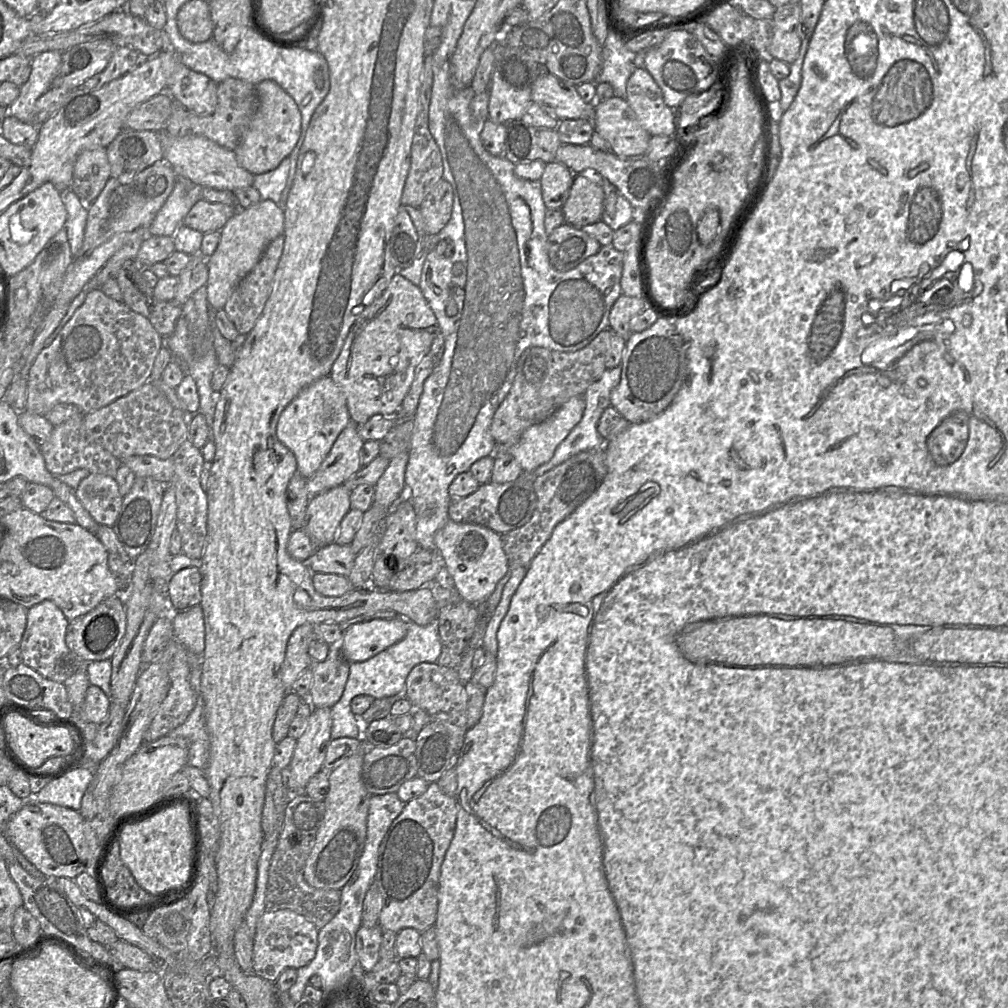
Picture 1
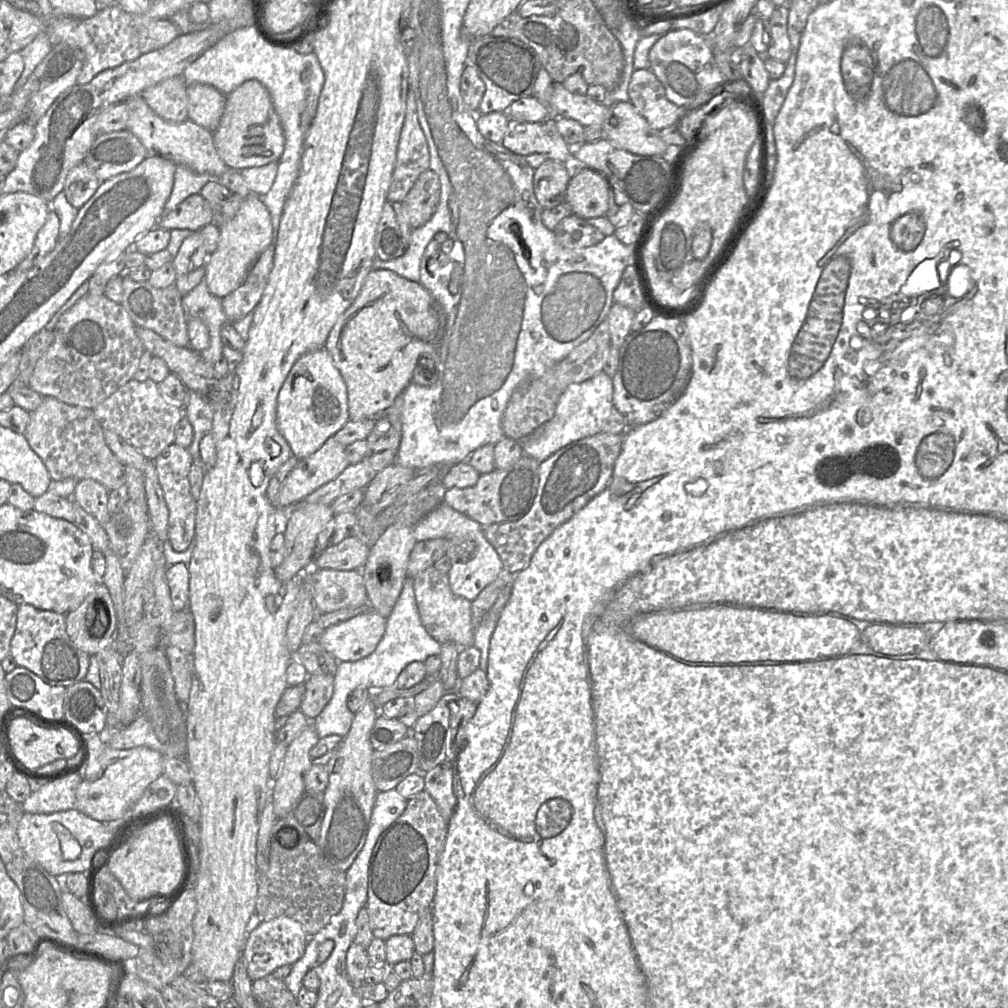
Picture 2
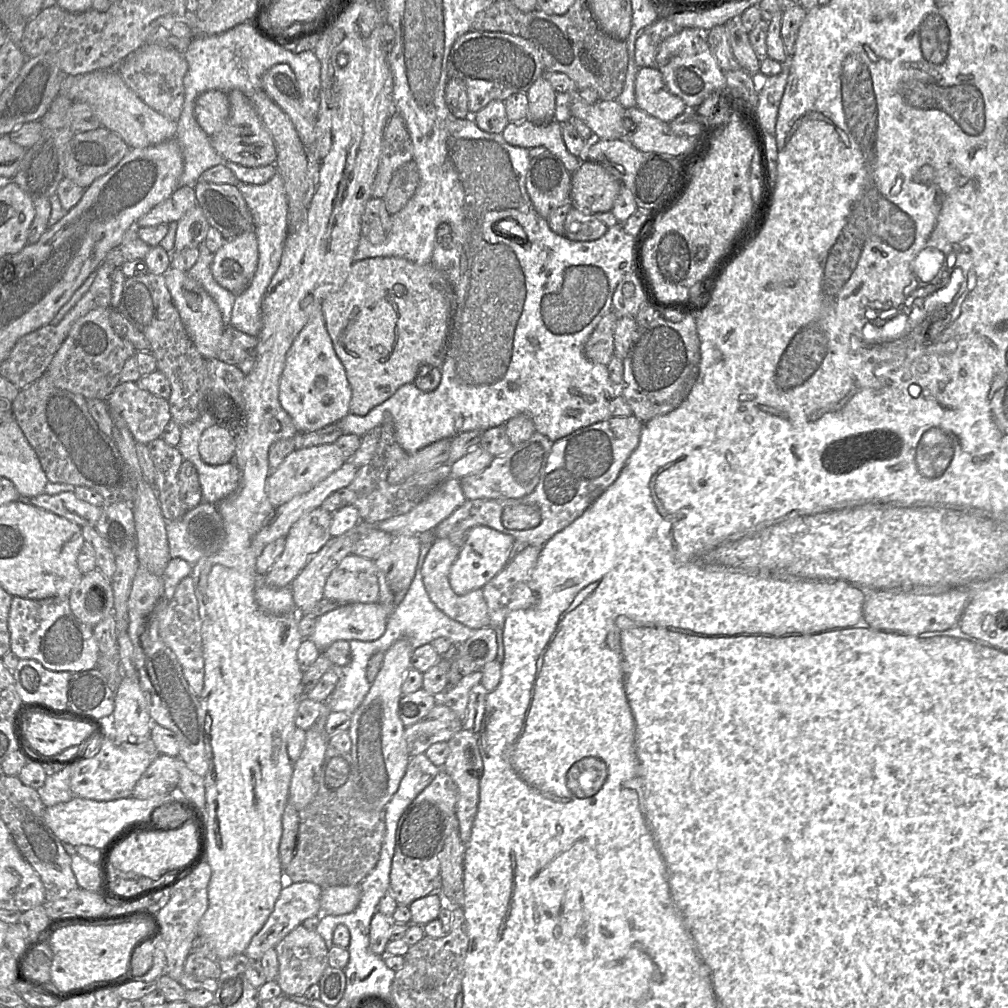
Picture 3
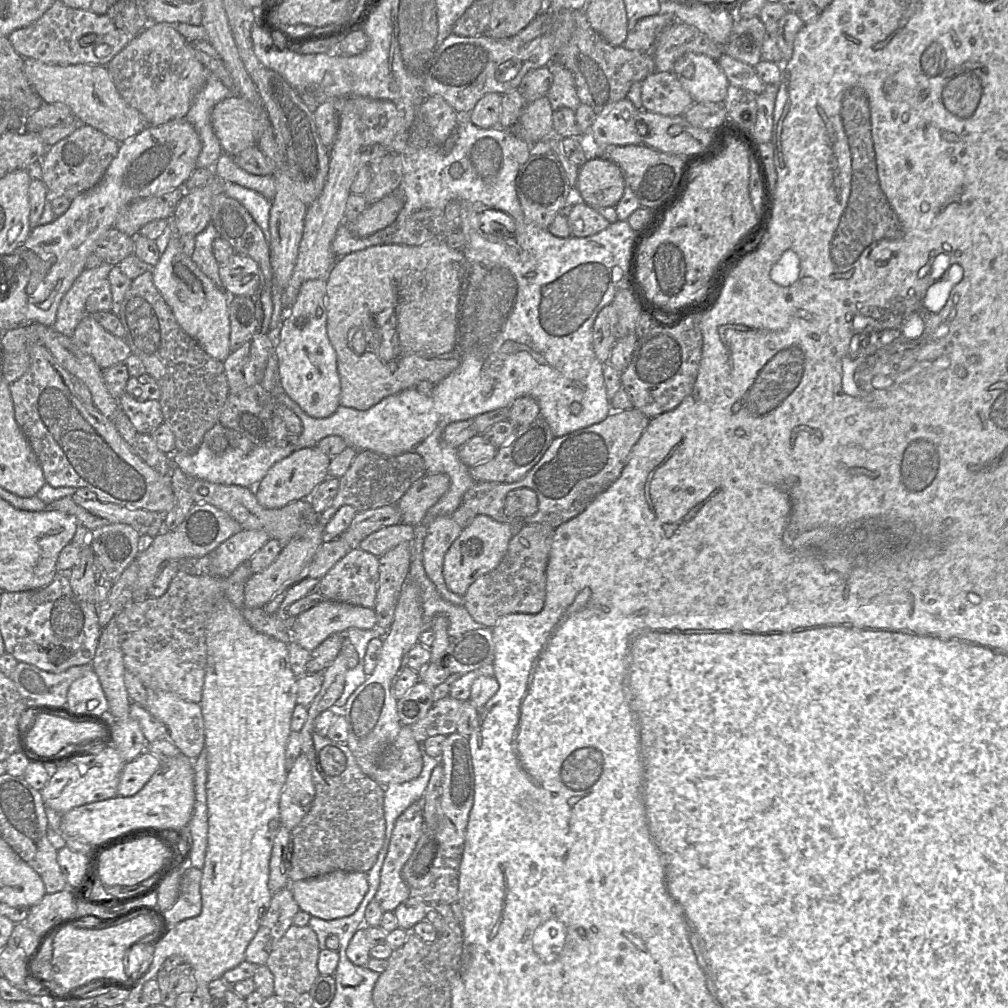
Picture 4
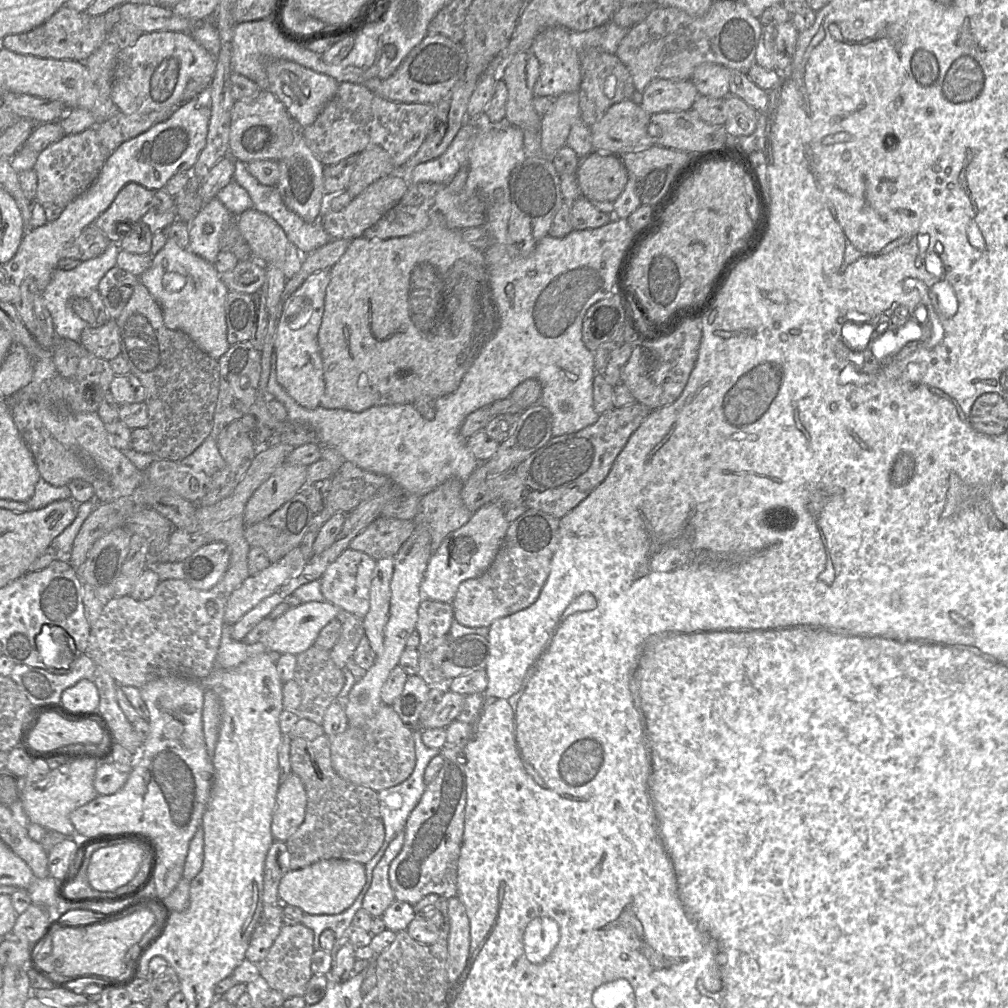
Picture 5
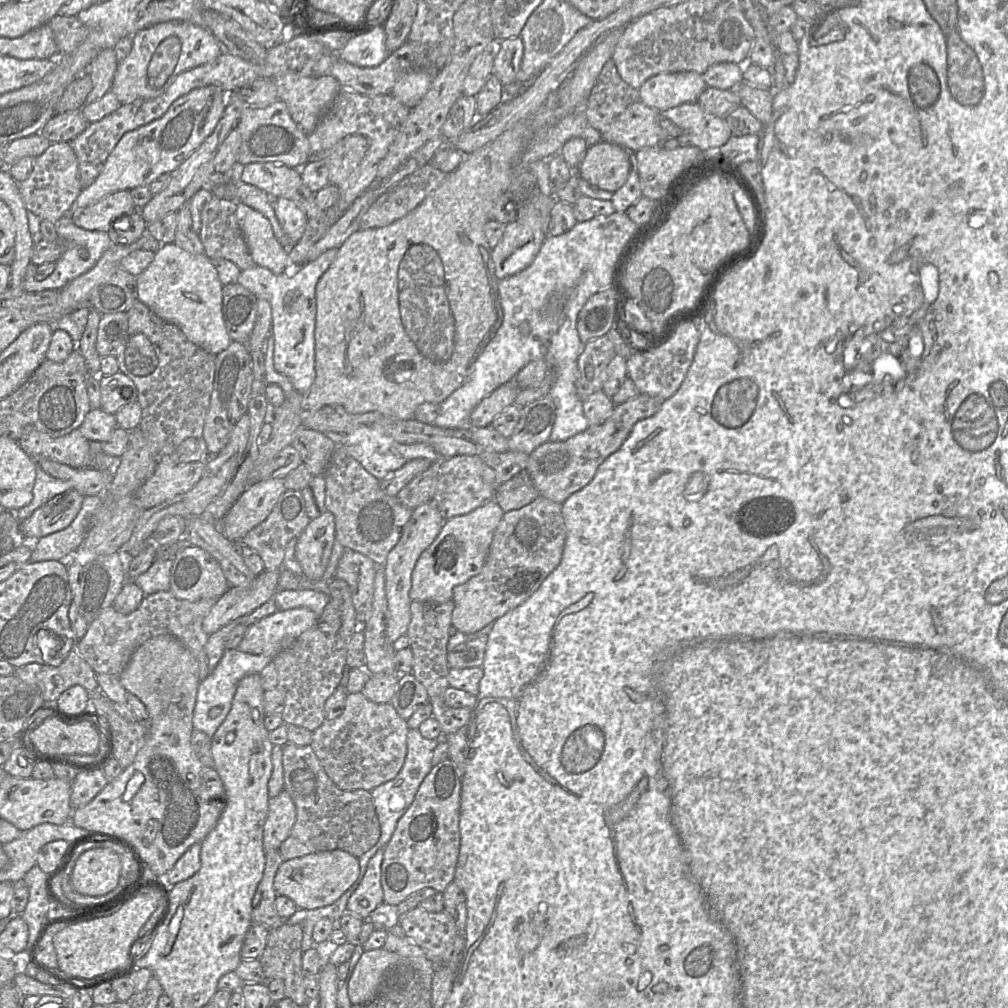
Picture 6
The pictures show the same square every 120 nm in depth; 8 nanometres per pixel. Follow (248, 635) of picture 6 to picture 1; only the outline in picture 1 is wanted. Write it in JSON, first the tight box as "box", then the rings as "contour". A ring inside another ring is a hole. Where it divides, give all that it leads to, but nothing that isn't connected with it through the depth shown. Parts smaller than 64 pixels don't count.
{"box":[338,618,407,663],"contour":[[[404,618],[372,619],[343,626],[343,637],[338,645],[344,658],[351,663],[367,661],[407,634]]]}

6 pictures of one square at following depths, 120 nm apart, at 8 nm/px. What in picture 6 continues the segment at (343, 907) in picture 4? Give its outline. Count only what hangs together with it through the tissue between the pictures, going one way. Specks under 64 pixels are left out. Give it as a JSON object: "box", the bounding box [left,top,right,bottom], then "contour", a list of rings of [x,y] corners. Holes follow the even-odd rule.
{"box":[274,850,359,909],"contour":[[[343,850],[323,851],[283,861],[274,877],[277,895],[292,899],[301,909],[317,909],[337,901],[358,879],[359,859]]]}

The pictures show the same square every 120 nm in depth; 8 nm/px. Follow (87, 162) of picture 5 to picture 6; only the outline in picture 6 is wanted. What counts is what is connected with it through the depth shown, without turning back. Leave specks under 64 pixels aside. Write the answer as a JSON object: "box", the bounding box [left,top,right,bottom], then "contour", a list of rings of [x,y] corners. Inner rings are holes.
{"box":[18,142,83,222],"contour":[[[59,142],[50,146],[34,160],[31,174],[18,183],[19,191],[27,211],[42,220],[56,222],[66,215],[83,190],[79,180],[78,162],[70,142]]]}

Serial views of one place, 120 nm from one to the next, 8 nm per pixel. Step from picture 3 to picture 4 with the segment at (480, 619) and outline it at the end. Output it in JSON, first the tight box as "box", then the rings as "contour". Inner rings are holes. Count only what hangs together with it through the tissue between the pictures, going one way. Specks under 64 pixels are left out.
{"box":[422,516,464,606],"contour":[[[452,516],[436,517],[429,523],[422,552],[426,576],[444,600],[458,606],[464,605],[464,598],[447,588],[443,577],[443,562],[446,552],[462,530]]]}

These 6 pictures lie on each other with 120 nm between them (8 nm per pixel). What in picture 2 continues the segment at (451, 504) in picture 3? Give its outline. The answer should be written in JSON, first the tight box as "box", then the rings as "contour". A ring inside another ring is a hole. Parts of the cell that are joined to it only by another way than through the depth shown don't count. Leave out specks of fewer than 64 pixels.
{"box":[412,501,503,601],"contour":[[[444,501],[412,527],[417,542],[444,538],[448,542],[446,555],[451,568],[447,573],[452,592],[468,601],[474,601],[481,591],[495,581],[503,571],[500,556],[484,535],[476,521],[454,510]]]}

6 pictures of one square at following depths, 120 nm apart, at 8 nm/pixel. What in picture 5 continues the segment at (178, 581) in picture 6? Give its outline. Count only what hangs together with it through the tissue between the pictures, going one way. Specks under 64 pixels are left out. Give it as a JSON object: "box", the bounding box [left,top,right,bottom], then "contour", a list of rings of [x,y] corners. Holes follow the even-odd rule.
{"box":[184,542,230,590],"contour":[[[210,542],[185,559],[184,580],[198,590],[210,590],[228,569],[230,552],[223,542]]]}

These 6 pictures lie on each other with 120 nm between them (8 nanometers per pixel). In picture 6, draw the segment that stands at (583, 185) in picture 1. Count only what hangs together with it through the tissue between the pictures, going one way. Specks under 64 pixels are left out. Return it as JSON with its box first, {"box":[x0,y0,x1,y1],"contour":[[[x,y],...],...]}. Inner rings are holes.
{"box":[575,141,632,193],"contour":[[[606,141],[589,145],[575,173],[589,184],[614,193],[632,170],[632,153]]]}

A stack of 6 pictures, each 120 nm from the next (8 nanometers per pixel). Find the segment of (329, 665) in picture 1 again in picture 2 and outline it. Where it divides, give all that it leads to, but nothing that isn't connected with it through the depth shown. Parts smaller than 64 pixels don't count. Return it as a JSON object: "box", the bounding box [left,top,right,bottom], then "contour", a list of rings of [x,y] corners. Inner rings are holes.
{"box":[300,675,334,720],"contour":[[[312,675],[305,682],[305,695],[300,705],[302,713],[314,720],[323,711],[334,693],[334,675]]]}

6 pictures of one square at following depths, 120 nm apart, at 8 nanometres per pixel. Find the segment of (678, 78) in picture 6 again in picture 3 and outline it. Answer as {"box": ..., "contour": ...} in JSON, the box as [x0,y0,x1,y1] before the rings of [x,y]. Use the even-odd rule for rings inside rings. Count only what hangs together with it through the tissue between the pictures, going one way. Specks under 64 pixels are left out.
{"box":[635,68,686,123],"contour":[[[639,68],[635,78],[635,100],[640,110],[666,123],[686,109],[685,103],[669,91],[657,68]]]}

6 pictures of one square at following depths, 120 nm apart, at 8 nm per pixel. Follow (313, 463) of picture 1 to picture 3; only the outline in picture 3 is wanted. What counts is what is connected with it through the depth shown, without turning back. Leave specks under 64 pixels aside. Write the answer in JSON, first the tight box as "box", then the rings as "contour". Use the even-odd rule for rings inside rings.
{"box":[279,305,351,433],"contour":[[[321,305],[312,313],[286,354],[279,400],[298,432],[306,433],[336,424],[345,417],[350,412],[351,396],[351,386],[327,331]]]}

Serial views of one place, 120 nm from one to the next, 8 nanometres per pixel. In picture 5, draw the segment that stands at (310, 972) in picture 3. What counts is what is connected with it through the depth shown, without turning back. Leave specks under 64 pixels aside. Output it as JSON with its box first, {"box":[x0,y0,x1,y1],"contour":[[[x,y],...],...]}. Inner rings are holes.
{"box":[258,923,313,999],"contour":[[[302,923],[282,926],[266,957],[258,964],[260,975],[267,981],[270,989],[279,991],[285,999],[305,994],[307,984],[313,976],[313,941],[313,931]]]}

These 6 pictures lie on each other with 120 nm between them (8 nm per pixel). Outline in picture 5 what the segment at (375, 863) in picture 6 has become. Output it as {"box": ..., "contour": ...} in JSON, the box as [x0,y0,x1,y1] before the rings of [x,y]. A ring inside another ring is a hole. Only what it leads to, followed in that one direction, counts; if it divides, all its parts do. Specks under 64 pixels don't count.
{"box":[362,831,405,917],"contour":[[[400,831],[389,843],[382,858],[372,873],[372,882],[366,892],[362,909],[372,917],[381,917],[384,911],[395,901],[393,889],[389,882],[389,867],[394,858],[400,853],[405,838],[405,831]]]}

